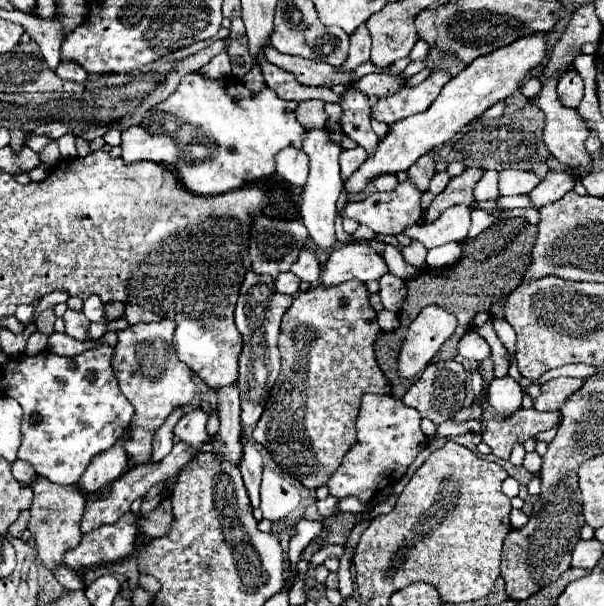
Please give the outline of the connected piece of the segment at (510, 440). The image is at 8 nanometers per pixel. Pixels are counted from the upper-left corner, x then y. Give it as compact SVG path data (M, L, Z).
M521 408L511 418L493 418L485 424L483 442L487 442L493 454L501 460L510 457L511 450L517 442L525 442L537 436L543 430L549 430L561 422L561 414L537 412L533 408Z

